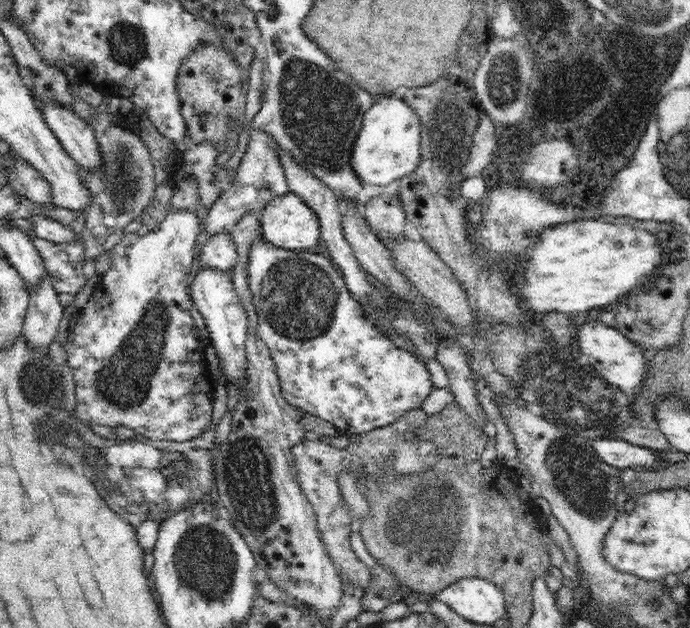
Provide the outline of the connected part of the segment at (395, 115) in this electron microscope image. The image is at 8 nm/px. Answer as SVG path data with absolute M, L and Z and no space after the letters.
M382 98L365 112L362 129L351 147L350 168L362 184L386 186L393 180L412 174L419 160L421 126L414 110L400 98Z

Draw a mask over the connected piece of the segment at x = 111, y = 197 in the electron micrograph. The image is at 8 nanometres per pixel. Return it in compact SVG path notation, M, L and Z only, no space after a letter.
M106 112L96 116L91 125L101 149L102 173L99 175L96 172L86 172L82 168L79 170L81 181L91 194L90 204L84 212L84 230L78 235L83 242L84 262L101 256L104 243L110 234L123 230L133 220L140 220L144 208L152 204L156 188L150 151L140 136L126 128L115 115Z

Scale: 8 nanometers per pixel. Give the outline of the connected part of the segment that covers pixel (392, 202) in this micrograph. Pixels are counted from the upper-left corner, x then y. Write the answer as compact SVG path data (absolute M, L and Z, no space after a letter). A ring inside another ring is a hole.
M381 194L365 203L364 217L367 223L389 238L402 238L407 220L400 196Z

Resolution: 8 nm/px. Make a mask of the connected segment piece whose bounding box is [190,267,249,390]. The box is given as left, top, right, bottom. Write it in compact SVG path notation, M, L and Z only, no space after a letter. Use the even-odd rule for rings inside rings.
M201 267L191 282L190 296L193 306L199 310L204 317L206 326L208 326L209 338L212 338L212 342L214 342L213 347L216 348L216 355L222 360L219 366L224 368L228 382L236 380L238 386L244 390L249 384L249 375L246 374L247 356L245 349L249 320L230 274Z

